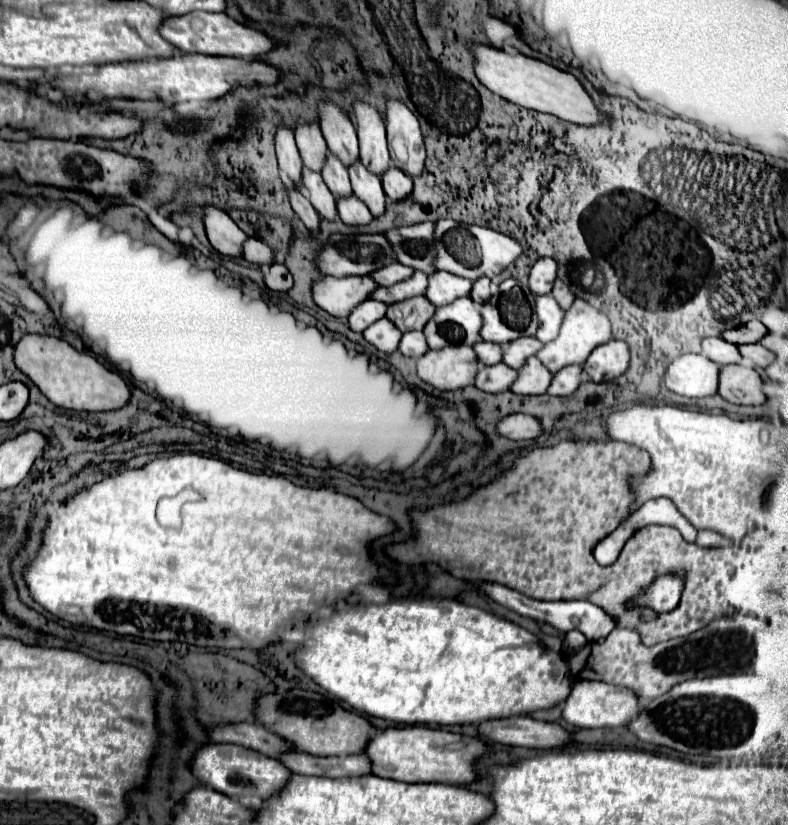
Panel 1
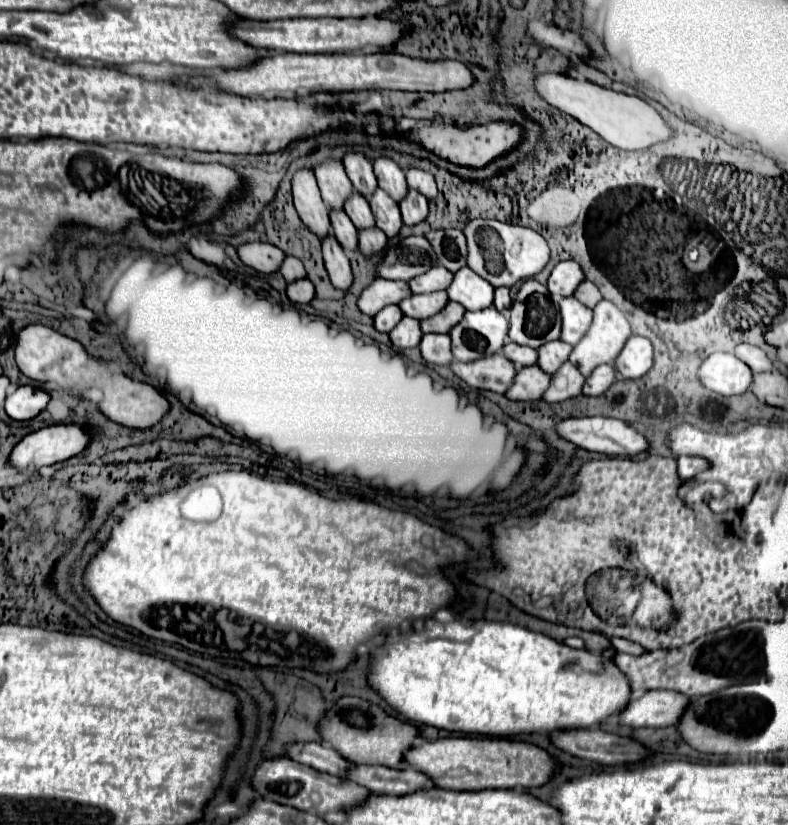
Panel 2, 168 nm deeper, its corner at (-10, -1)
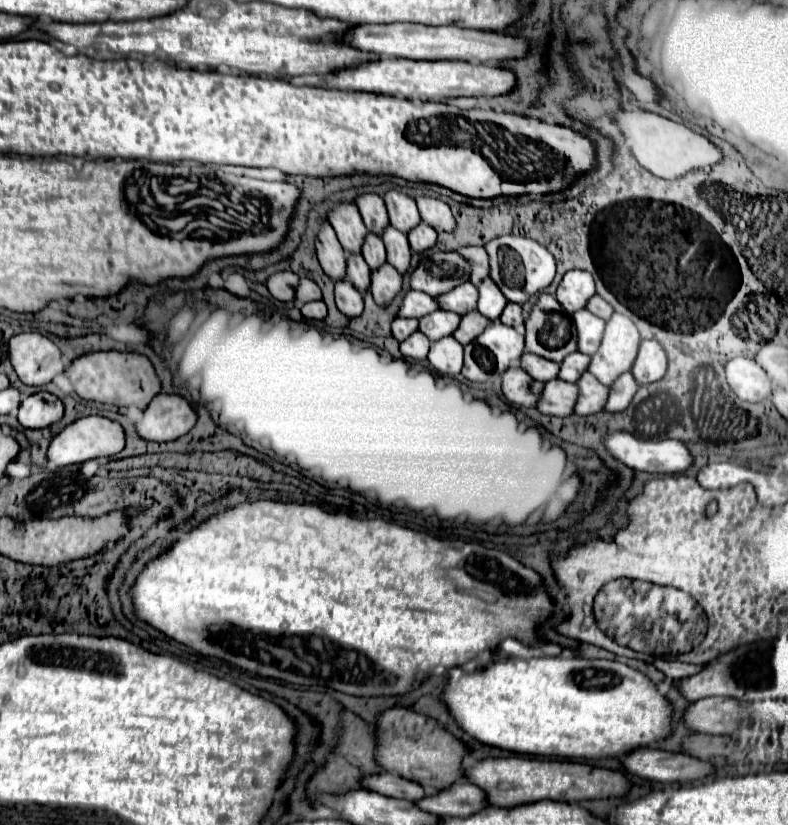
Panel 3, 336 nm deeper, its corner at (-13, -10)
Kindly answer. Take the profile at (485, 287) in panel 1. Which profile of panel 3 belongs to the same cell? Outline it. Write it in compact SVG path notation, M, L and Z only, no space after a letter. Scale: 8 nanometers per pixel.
M507 304L501 318L499 318L503 324L507 326L513 326L513 328L523 328L523 312L521 312L521 306L519 304Z

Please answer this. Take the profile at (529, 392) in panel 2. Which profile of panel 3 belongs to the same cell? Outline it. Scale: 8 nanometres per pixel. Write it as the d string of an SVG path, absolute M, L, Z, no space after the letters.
M559 378L553 382L545 382L545 394L541 396L537 410L549 416L571 416L577 396L579 396L577 384L563 382Z

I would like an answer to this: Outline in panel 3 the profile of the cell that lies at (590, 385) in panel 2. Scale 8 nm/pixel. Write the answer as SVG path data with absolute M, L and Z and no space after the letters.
M625 372L625 374L623 374L621 378L617 378L617 382L611 386L609 402L607 402L605 410L609 410L609 412L623 412L623 410L631 404L631 400L633 400L633 396L635 396L637 390L639 390L637 380L633 378L631 372Z

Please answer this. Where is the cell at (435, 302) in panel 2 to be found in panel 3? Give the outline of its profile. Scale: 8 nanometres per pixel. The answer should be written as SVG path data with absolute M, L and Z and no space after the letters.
M437 310L425 318L419 320L419 330L429 338L429 340L439 340L439 338L445 338L445 336L451 336L457 326L461 322L461 316L459 314L453 314L453 312L445 312L445 310Z

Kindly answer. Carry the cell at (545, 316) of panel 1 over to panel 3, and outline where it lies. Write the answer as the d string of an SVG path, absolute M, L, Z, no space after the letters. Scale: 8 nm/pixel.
M579 310L577 314L573 314L573 322L579 334L579 352L593 356L601 344L605 332L605 320L597 318L589 310Z

